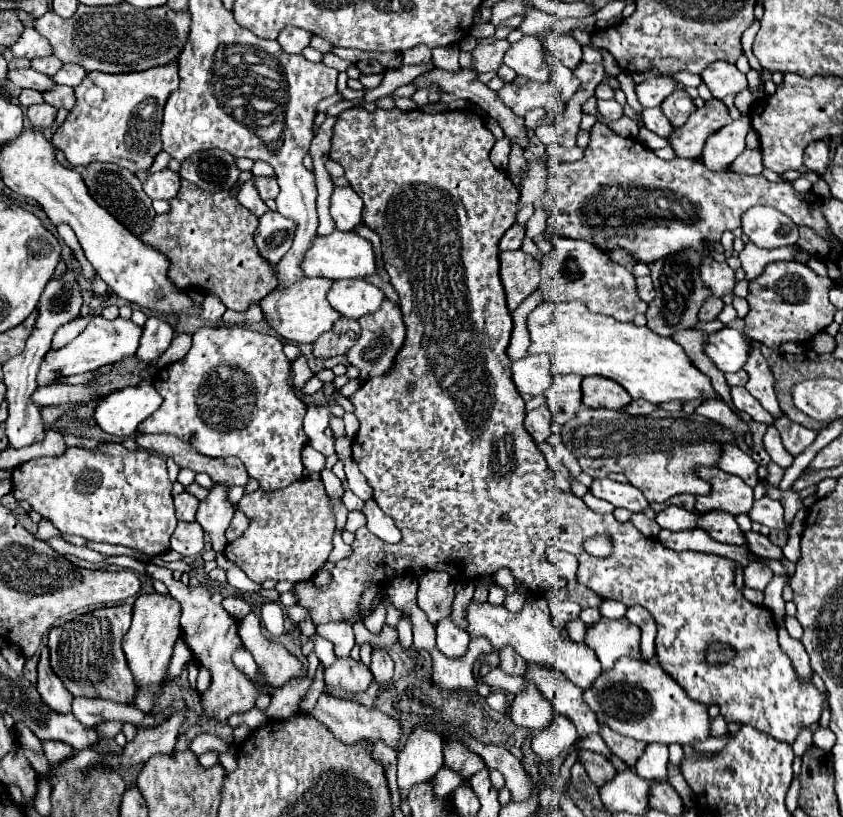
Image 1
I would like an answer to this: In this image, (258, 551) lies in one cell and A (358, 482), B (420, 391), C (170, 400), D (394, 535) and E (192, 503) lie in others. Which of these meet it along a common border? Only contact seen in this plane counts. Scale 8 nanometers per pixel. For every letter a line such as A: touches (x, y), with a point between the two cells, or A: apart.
A: apart
B: touches (303, 582)
C: touches (281, 487)
D: apart
E: apart

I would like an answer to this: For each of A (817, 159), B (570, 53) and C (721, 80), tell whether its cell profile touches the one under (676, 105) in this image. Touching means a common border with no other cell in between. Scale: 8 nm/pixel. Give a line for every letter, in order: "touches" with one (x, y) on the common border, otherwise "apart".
A: apart
B: apart
C: apart

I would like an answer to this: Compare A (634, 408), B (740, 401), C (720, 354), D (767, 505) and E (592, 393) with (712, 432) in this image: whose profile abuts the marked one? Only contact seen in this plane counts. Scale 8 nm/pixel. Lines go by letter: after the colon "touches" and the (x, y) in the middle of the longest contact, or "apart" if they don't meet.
A: touches (638, 415)
B: apart
C: apart
D: apart
E: touches (602, 407)

